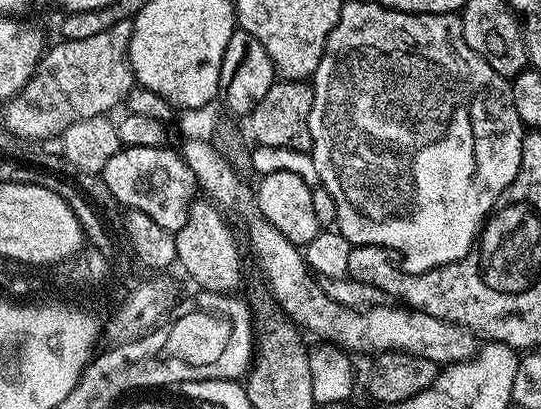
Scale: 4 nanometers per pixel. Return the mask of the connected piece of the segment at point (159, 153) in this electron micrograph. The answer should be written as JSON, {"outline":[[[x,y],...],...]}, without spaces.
{"outline":[[[153,146],[120,147],[119,152],[113,154],[113,158],[109,158],[109,162],[105,162],[101,179],[103,179],[104,186],[107,187],[108,194],[117,203],[124,204],[124,209],[149,214],[149,218],[153,218],[153,222],[157,222],[157,226],[174,233],[179,232],[181,226],[185,226],[191,206],[197,200],[197,196],[195,196],[195,190],[197,192],[195,174],[183,161],[182,155],[176,149],[174,152],[171,146],[162,148],[154,148]]]}

